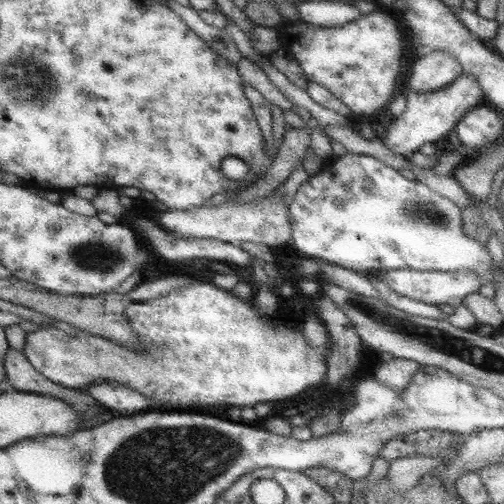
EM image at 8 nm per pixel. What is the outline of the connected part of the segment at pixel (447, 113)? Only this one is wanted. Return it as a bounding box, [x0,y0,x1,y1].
[382,72,485,158]

